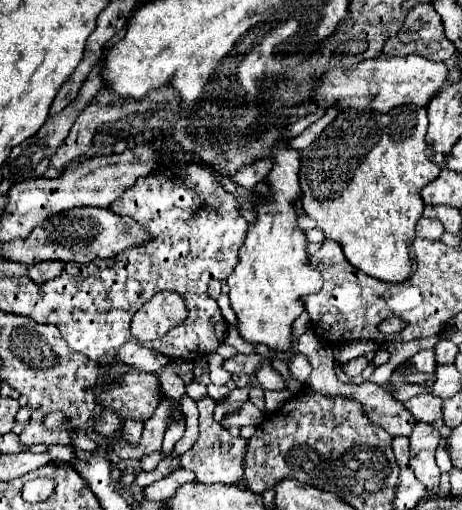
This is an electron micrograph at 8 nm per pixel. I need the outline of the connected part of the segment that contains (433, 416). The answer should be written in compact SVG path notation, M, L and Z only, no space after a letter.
M420 394L406 402L406 408L412 412L412 416L418 422L436 422L442 420L442 398L434 394Z

